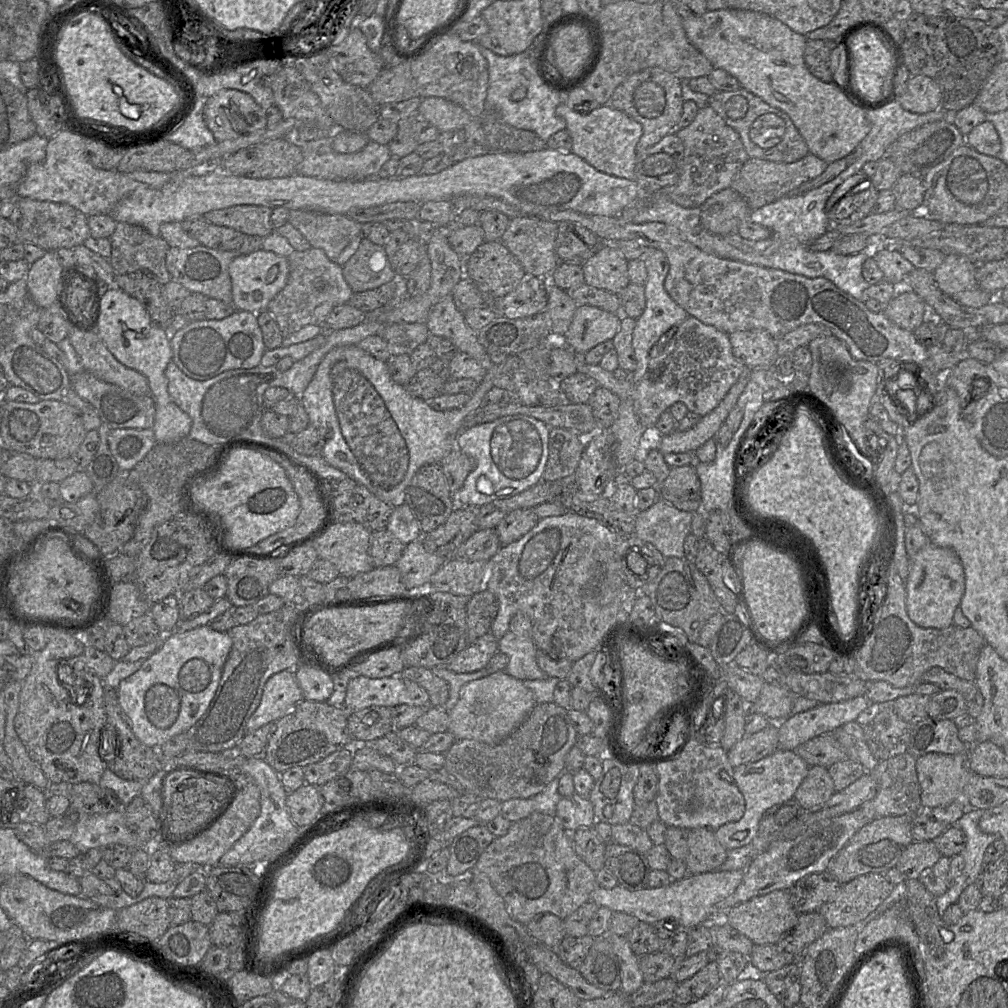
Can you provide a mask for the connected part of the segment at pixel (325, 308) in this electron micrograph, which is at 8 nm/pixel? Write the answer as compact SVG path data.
M311 247L309 250L299 252L299 251L294 251L288 258L289 261L289 278L287 281L286 286L270 301L267 310L275 319L275 321L278 324L278 327L280 329L280 332L283 336L283 338L287 338L294 334L295 332L299 331L301 328L308 326L308 325L314 325L314 326L321 326L323 327L323 332L324 332L324 324L327 319L327 317L330 315L330 313L333 311L333 309L337 306L340 306L342 304L349 303L352 296L353 296L353 291L351 290L350 286L347 284L347 282L344 279L343 276L343 268L336 262L331 261L325 252L322 249L319 248L313 248Z

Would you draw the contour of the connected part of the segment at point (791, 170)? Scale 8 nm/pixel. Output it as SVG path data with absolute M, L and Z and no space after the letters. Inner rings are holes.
M811 153L793 163L749 158L733 179L730 188L738 192L747 201L749 207L755 210L778 201L802 184L817 178L828 165L827 162Z

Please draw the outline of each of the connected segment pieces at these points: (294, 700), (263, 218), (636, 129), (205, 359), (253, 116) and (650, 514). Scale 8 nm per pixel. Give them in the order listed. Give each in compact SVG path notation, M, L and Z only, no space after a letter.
M294 670L272 675L264 686L259 706L247 722L246 733L254 732L268 723L276 723L302 700L303 692Z
M236 205L212 210L203 217L217 226L225 226L246 236L265 238L274 232L270 208L259 205Z
M562 102L556 108L556 115L566 122L572 138L572 153L600 172L636 181L636 146L643 134L640 123L610 105L601 105L592 111L574 111Z
M235 310L220 320L189 321L182 329L171 332L170 346L172 361L183 373L195 380L208 380L228 370L254 368L260 365L267 350L257 314L242 310Z
M222 89L205 99L204 121L216 141L248 135L267 125L266 110L237 89Z
M659 498L650 508L636 514L635 537L653 544L665 558L684 558L684 541L691 533L693 516L694 512L679 510Z

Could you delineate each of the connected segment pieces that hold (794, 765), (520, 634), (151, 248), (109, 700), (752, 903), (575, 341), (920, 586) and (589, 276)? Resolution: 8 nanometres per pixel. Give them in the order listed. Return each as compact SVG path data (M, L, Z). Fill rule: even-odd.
M777 749L758 761L737 766L739 769L734 770L734 779L744 797L745 811L738 820L740 823L733 828L740 828L738 832L743 840L743 845L751 843L757 836L759 822L768 808L794 798L794 794L806 777L809 767L794 750L786 749Z
M517 612L511 619L509 629L498 641L498 651L509 658L506 673L521 680L544 680L548 678L537 664L537 647L532 639L532 623L527 614Z
M116 222L116 229L109 237L111 255L108 259L116 275L132 273L138 270L149 270L161 285L171 281L166 268L166 254L169 249L167 242L161 236L154 236L139 225Z
M105 687L104 707L108 722L120 736L118 754L107 768L122 779L146 782L163 769L163 758L158 749L143 744L134 735L119 704L117 689Z
M775 890L746 900L724 915L724 922L748 937L754 945L777 944L797 923L800 914L791 904L788 890Z
M577 306L572 322L561 343L574 353L586 354L592 348L613 340L620 330L622 315L595 306Z
M928 542L914 556L910 556L910 570L906 583L906 608L909 617L918 626L938 629L950 626L964 592L964 568L953 549Z
M602 243L582 265L585 283L619 294L630 284L628 262L614 245Z

